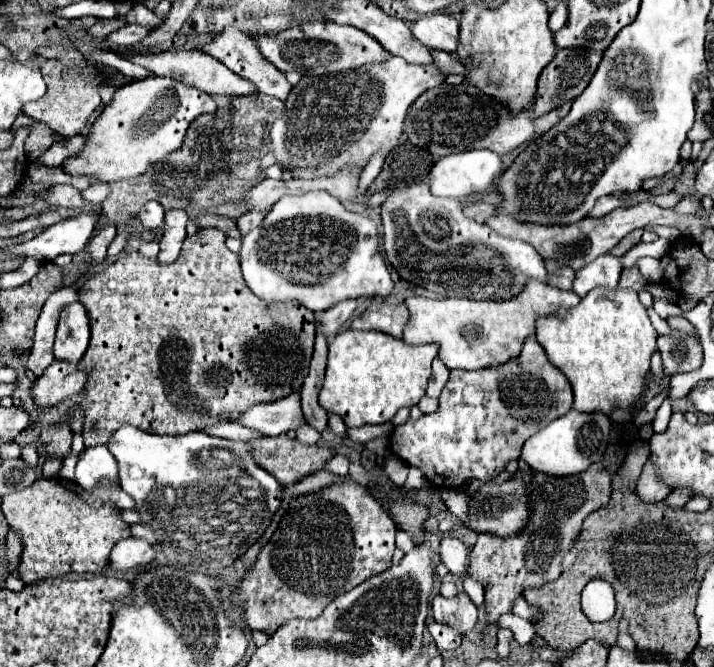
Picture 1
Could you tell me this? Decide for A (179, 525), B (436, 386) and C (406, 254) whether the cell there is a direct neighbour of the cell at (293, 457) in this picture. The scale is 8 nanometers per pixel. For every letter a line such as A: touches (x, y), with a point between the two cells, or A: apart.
A: touches (261, 466)
B: apart
C: apart

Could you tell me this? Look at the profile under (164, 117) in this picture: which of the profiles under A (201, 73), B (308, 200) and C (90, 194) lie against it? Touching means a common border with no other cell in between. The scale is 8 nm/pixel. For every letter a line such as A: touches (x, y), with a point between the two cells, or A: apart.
A: touches (183, 83)
B: apart
C: touches (100, 181)

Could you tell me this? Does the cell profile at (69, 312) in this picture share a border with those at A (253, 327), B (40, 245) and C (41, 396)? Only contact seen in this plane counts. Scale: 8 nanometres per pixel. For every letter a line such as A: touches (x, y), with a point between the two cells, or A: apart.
A: touches (89, 329)
B: apart
C: touches (68, 360)

